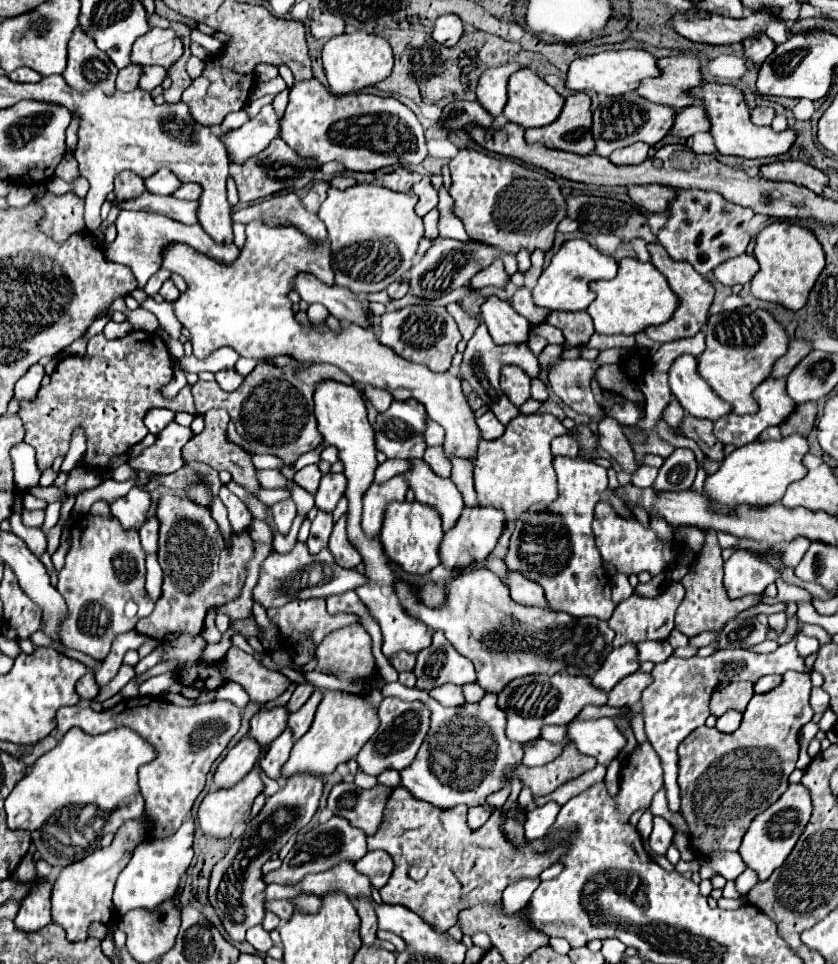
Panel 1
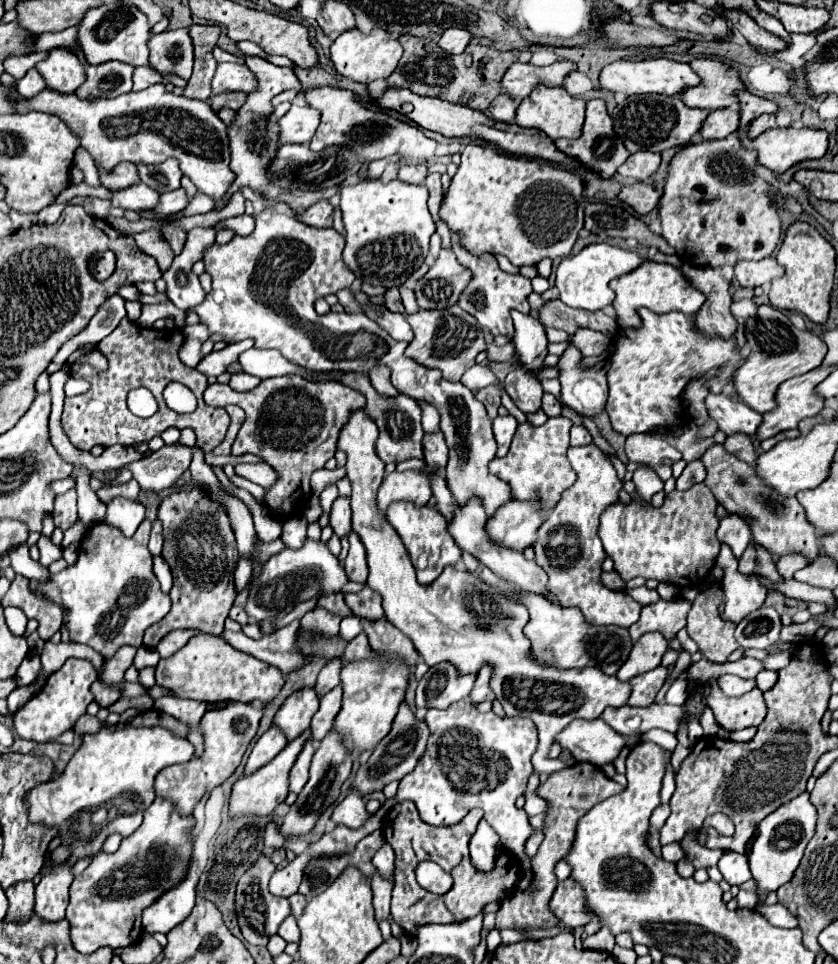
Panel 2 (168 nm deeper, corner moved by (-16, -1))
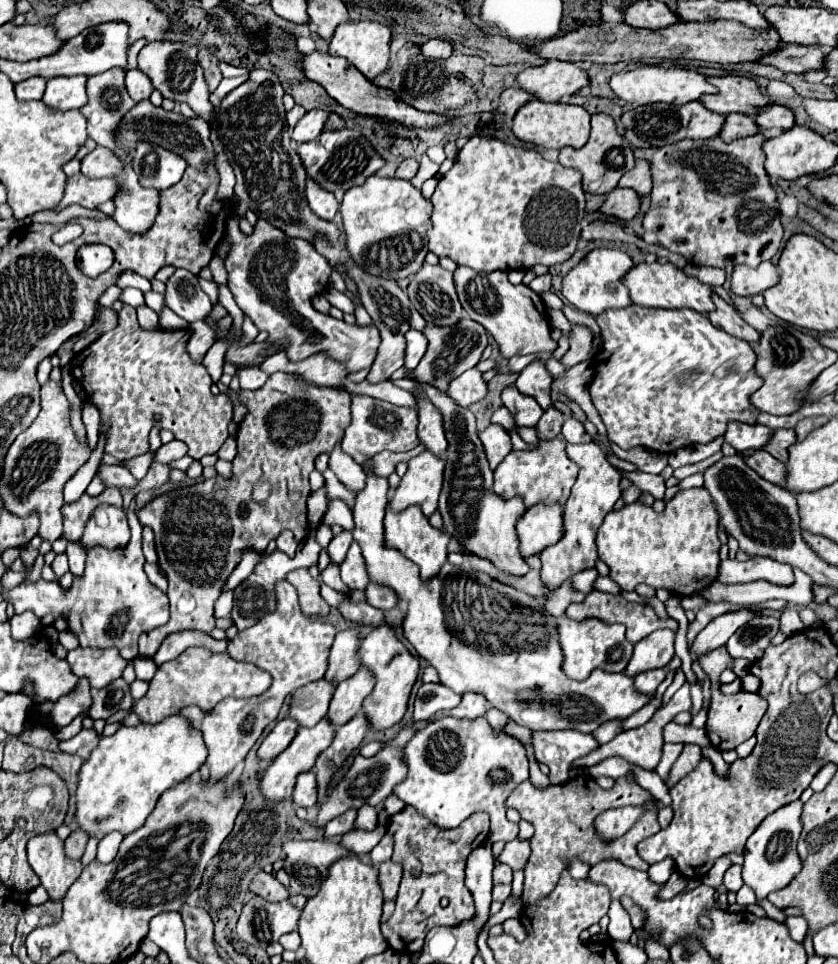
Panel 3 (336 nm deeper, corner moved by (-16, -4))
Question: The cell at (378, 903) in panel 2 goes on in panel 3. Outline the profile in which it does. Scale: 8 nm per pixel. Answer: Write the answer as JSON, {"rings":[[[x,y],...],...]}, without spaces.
{"rings":[[[384,861],[378,865],[380,871],[380,887],[384,893],[384,899],[394,899],[398,893],[398,885],[402,879],[402,867],[394,861]]]}

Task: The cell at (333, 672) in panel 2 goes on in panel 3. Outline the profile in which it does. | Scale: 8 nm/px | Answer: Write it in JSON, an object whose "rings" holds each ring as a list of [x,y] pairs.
{"rings":[[[354,629],[340,631],[330,649],[330,665],[324,675],[332,685],[338,685],[342,679],[348,679],[360,669],[360,659],[356,659],[356,651],[360,649],[360,637]]]}

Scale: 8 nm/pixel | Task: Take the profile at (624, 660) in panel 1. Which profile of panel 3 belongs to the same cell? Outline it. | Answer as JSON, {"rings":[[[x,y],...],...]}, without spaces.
{"rings":[[[658,629],[640,643],[636,643],[634,655],[626,667],[626,675],[634,677],[648,669],[666,667],[672,657],[674,657],[674,631]]]}

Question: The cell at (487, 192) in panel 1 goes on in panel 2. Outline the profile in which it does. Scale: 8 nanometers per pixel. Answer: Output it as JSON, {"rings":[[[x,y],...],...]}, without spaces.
{"rings":[[[468,144],[462,152],[462,162],[452,178],[448,196],[442,202],[440,216],[448,222],[450,232],[460,232],[464,248],[478,256],[484,252],[504,254],[514,266],[538,264],[542,258],[566,258],[584,226],[582,178],[542,160],[502,154],[492,146]]]}

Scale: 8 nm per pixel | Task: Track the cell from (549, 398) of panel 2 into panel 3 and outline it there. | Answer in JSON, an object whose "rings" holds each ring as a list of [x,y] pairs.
{"rings":[[[550,407],[548,411],[544,411],[544,415],[540,417],[538,425],[536,425],[536,433],[538,433],[538,439],[540,441],[548,441],[548,439],[554,439],[560,435],[560,429],[562,429],[562,423],[564,423],[564,415]]]}

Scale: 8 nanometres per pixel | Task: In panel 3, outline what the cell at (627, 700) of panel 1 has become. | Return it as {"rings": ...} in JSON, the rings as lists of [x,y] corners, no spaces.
{"rings":[[[652,669],[652,671],[644,671],[640,675],[634,677],[634,685],[638,691],[644,691],[644,693],[654,693],[656,687],[664,681],[666,677],[666,671],[664,669]]]}

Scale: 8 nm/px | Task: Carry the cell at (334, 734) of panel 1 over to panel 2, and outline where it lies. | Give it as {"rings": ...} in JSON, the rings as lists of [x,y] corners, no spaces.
{"rings":[[[378,654],[376,660],[360,660],[360,662],[346,662],[346,666],[340,672],[340,680],[342,680],[342,688],[344,688],[344,696],[342,696],[342,710],[338,712],[332,730],[340,734],[342,744],[354,754],[362,754],[364,750],[374,750],[376,744],[390,732],[392,720],[398,712],[400,702],[404,700],[404,692],[408,686],[408,672],[404,672],[408,668],[404,668],[402,664],[392,664],[386,656]]]}

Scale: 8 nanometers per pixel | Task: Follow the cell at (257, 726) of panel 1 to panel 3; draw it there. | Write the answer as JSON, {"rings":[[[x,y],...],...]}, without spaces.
{"rings":[[[326,679],[312,681],[292,693],[290,717],[298,721],[300,727],[316,725],[326,713],[334,693],[334,685]]]}

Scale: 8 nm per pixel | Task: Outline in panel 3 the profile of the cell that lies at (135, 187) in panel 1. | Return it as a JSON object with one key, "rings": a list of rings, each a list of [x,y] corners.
{"rings":[[[96,147],[82,159],[82,173],[90,179],[100,179],[100,177],[116,177],[122,169],[122,163],[114,153],[106,147]]]}

